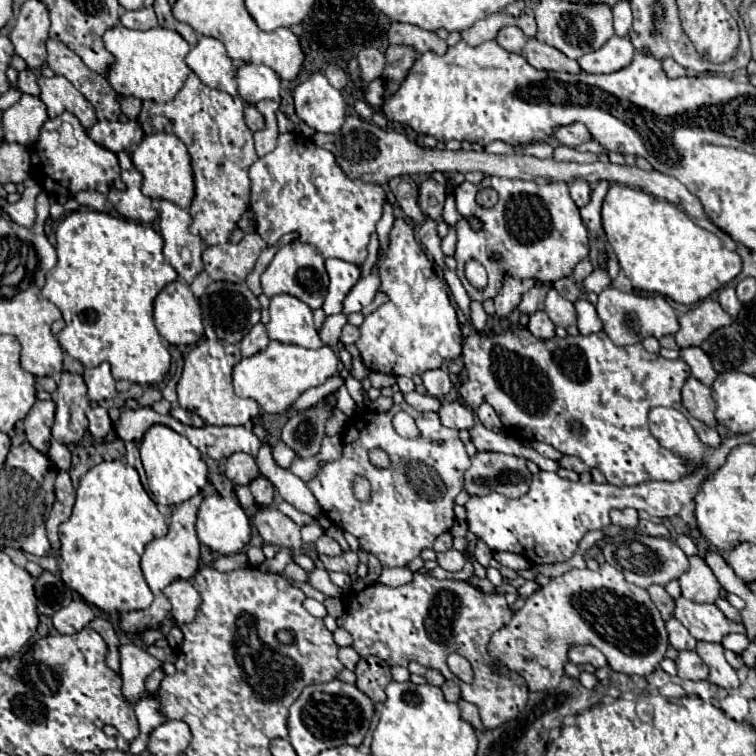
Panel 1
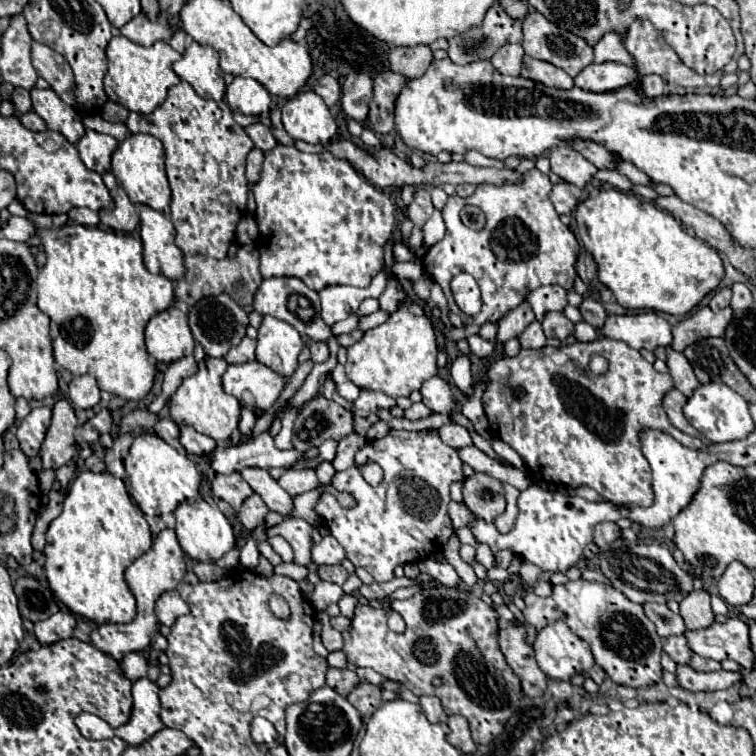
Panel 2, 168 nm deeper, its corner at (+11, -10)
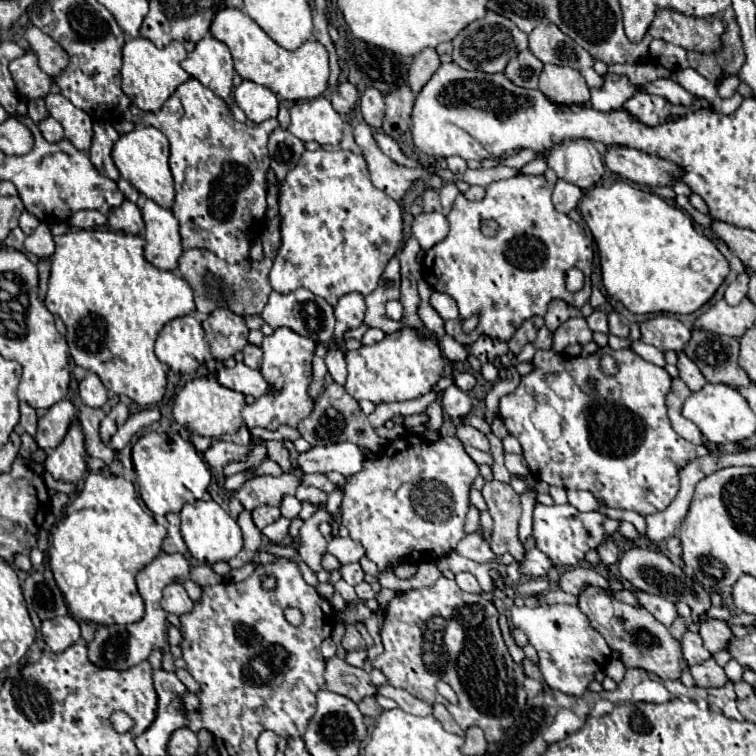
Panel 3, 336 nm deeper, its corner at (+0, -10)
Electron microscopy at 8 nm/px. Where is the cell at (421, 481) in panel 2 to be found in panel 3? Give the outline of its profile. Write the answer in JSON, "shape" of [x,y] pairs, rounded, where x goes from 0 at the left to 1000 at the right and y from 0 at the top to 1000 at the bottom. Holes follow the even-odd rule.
{"shape":[[[537,574],[537,577],[516,585],[516,587],[503,598],[503,603],[500,603],[495,611],[481,611],[481,622],[479,622],[476,627],[468,627],[468,630],[458,638],[458,643],[455,643],[455,661],[452,661],[452,696],[458,696],[458,698],[463,701],[463,712],[468,712],[471,717],[479,717],[479,722],[484,725],[484,735],[487,735],[492,743],[497,743],[497,749],[500,749],[503,754],[508,754],[513,746],[529,746],[532,741],[534,741],[534,743],[550,743],[550,746],[556,746],[556,743],[577,743],[577,738],[595,733],[595,730],[603,725],[603,720],[616,709],[616,704],[614,704],[614,690],[616,690],[619,667],[622,667],[622,661],[619,661],[619,648],[622,648],[622,640],[627,638],[630,630],[632,630],[632,616],[630,616],[630,611],[614,598],[608,582],[590,577],[590,579],[582,579],[579,585],[569,585],[569,582],[558,579],[558,577]]]}

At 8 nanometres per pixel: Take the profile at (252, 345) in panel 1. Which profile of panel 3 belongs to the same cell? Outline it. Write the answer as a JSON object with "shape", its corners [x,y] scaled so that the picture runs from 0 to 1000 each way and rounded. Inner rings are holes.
{"shape":[[[328,455],[320,466],[323,466],[323,481],[325,481],[328,487],[341,489],[341,487],[344,487],[344,481],[347,481],[347,463],[344,463],[344,458]]]}

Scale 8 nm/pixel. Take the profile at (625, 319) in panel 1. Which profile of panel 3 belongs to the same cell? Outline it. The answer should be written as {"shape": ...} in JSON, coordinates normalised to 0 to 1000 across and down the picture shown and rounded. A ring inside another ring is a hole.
{"shape":[[[868,418],[847,429],[849,452],[862,455],[868,460],[899,466],[913,450],[913,434],[905,431],[899,423],[886,418]]]}

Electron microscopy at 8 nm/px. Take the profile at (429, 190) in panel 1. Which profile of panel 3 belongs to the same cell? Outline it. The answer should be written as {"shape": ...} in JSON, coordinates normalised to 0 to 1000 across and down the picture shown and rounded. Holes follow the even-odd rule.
{"shape":[[[566,249],[558,259],[558,275],[561,280],[585,280],[585,272],[582,272],[582,265],[579,265],[579,254]]]}

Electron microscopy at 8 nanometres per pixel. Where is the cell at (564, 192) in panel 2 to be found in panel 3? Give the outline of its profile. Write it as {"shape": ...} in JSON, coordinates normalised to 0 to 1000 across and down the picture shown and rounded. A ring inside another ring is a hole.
{"shape":[[[746,238],[735,241],[730,267],[733,267],[733,275],[738,280],[751,283],[754,278],[759,278],[765,272],[767,262],[770,262],[770,251],[762,243],[754,243],[754,241],[746,241]]]}

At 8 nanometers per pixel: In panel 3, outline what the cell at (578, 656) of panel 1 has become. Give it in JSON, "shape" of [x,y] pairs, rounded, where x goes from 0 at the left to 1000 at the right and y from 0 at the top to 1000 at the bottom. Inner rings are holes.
{"shape":[[[712,799],[709,804],[698,804],[698,802],[677,802],[675,804],[675,823],[677,828],[688,831],[696,841],[698,849],[709,857],[712,862],[712,878],[714,878],[714,892],[717,899],[730,910],[730,913],[741,913],[751,921],[770,921],[778,913],[778,905],[786,899],[786,892],[796,884],[802,884],[802,878],[807,876],[807,857],[802,852],[802,847],[796,844],[796,839],[783,831],[778,815],[765,804],[765,802],[754,802],[754,799]]]}

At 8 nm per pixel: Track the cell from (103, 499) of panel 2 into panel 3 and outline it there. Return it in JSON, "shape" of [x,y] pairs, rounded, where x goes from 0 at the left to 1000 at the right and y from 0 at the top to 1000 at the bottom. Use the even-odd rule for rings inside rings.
{"shape":[[[132,624],[116,627],[108,651],[87,669],[85,685],[69,701],[69,720],[63,728],[71,767],[87,791],[93,812],[130,828],[183,823],[190,815],[190,794],[183,786],[177,762],[214,730],[217,709],[220,698],[188,675],[172,635],[161,630],[135,630]]]}

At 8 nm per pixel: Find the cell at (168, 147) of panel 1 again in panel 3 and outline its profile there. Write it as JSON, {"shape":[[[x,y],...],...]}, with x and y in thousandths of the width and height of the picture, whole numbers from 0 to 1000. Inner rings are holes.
{"shape":[[[183,167],[175,175],[161,177],[148,196],[148,212],[159,225],[161,235],[167,235],[185,257],[204,265],[214,275],[225,275],[230,267],[230,238],[225,230],[222,206],[222,183],[201,167]]]}

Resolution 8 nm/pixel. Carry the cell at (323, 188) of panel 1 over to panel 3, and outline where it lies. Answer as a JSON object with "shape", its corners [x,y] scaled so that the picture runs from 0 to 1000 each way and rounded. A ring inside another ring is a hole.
{"shape":[[[405,198],[394,220],[381,228],[376,243],[370,246],[370,286],[373,325],[368,331],[368,339],[362,341],[362,352],[357,360],[360,381],[370,389],[381,389],[392,381],[405,381],[413,389],[429,394],[437,405],[444,405],[444,399],[463,386],[487,392],[497,381],[508,352],[526,333],[534,315],[532,275],[511,254],[495,249],[495,243],[489,241],[484,212],[460,198]]]}

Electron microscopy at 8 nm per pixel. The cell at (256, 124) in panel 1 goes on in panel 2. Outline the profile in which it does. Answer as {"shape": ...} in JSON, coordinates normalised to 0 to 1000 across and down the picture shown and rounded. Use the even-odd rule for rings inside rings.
{"shape":[[[345,161],[324,167],[324,175],[327,175],[327,180],[335,185],[337,196],[345,196],[348,201],[353,201],[353,198],[358,198],[361,193],[366,193],[366,185],[361,183],[358,172],[356,172],[351,164],[345,164]]]}

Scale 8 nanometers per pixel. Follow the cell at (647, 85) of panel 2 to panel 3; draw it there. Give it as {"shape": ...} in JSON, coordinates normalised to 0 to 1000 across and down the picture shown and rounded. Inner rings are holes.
{"shape":[[[841,122],[833,132],[828,132],[823,138],[823,146],[833,148],[844,161],[849,161],[852,167],[860,167],[860,169],[878,161],[884,143],[886,143],[886,138],[881,138],[878,130],[868,130],[854,122]]]}

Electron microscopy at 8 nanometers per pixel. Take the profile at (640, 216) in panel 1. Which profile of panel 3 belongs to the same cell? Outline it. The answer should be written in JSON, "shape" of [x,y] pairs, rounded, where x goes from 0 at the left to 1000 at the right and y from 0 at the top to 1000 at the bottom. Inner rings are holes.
{"shape":[[[812,241],[807,249],[786,246],[772,254],[765,278],[775,291],[794,339],[796,376],[802,386],[823,399],[836,415],[913,415],[934,402],[963,362],[963,347],[950,328],[926,307],[921,307],[915,288],[899,275],[884,270],[857,249],[833,241]]]}

